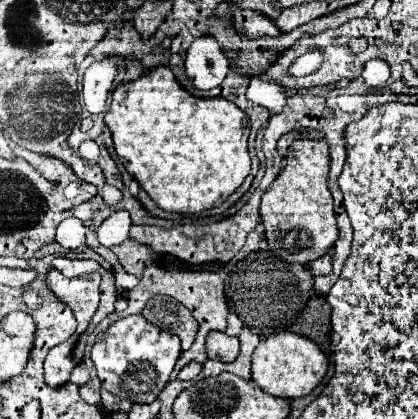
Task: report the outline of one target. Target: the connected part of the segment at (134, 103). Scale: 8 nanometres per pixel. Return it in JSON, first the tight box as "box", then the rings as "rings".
{"box":[104,65,250,213],"rings":[[[160,65],[152,71],[148,71],[146,75],[138,77],[136,81],[130,81],[130,83],[124,83],[124,85],[118,85],[112,93],[112,103],[110,103],[110,111],[104,115],[104,123],[110,127],[112,131],[112,139],[114,139],[114,149],[116,149],[116,155],[118,159],[122,161],[122,165],[126,167],[126,171],[140,183],[140,187],[150,195],[150,199],[164,211],[170,211],[170,213],[200,213],[204,209],[214,209],[214,207],[220,207],[242,183],[244,179],[248,177],[250,173],[250,155],[248,155],[248,135],[250,135],[250,121],[246,117],[246,113],[242,109],[238,109],[232,101],[226,101],[222,97],[212,97],[212,99],[198,99],[198,97],[192,97],[184,87],[180,87],[180,83],[176,81],[174,73]]]}

